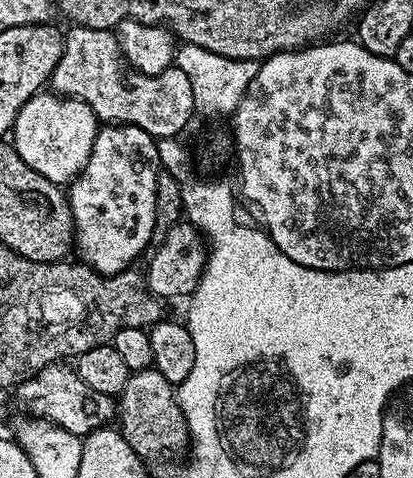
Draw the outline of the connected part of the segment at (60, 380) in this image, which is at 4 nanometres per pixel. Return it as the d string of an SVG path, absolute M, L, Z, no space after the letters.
M55 365L40 369L31 379L24 380L16 389L18 399L36 419L46 419L58 427L68 429L68 433L83 437L100 427L105 427L115 418L116 403L96 389L88 389L73 366Z

